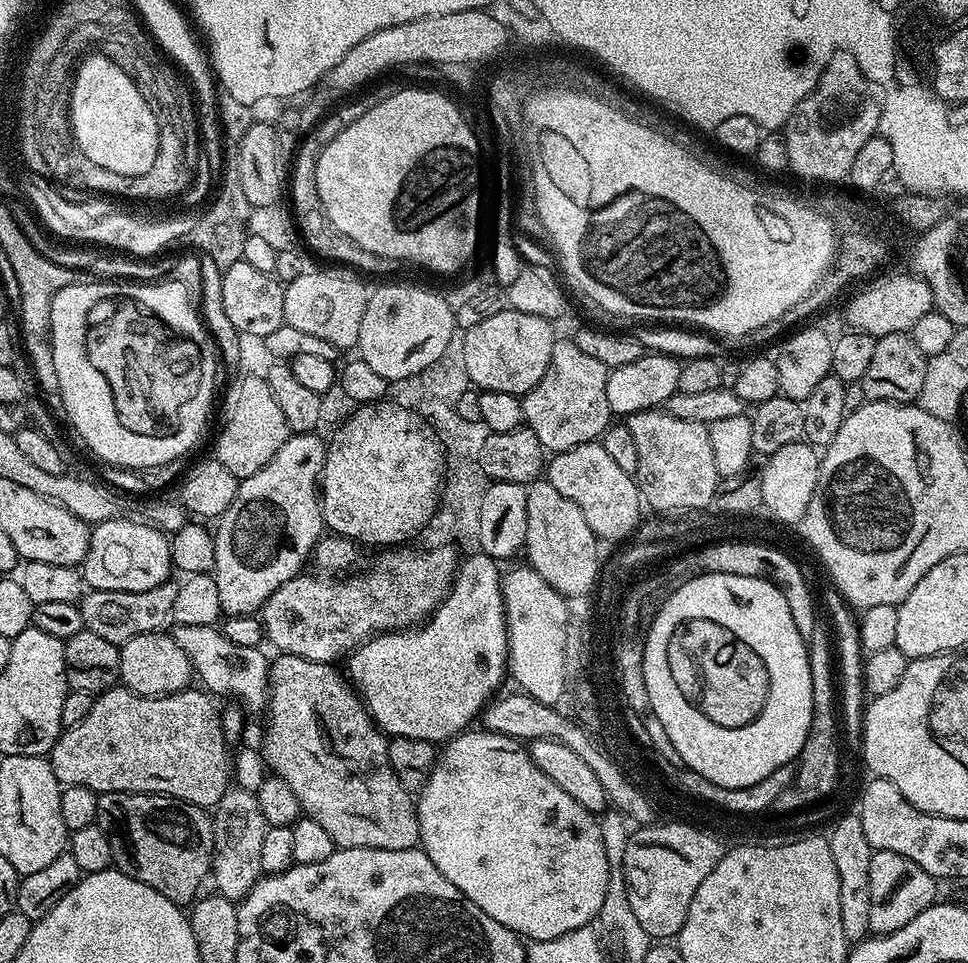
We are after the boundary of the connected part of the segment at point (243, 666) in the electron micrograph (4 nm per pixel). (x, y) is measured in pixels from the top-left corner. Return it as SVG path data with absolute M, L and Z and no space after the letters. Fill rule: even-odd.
M177 624L171 629L170 635L174 638L174 642L178 642L178 646L182 646L182 650L186 650L186 658L190 658L193 673L213 697L233 696L236 699L233 701L248 714L265 711L268 702L270 660L269 657L263 656L260 648L234 646L234 642L230 642L230 638L226 638L216 624L210 626Z

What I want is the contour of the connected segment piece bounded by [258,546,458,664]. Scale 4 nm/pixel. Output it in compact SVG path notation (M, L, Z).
M396 546L385 551L388 553L377 558L373 572L357 571L343 578L301 574L274 590L258 613L267 643L272 643L277 648L275 651L285 656L297 656L326 664L336 662L339 656L347 657L354 649L381 632L412 630L423 624L448 597L452 581L456 578L457 549L452 546L428 546L425 552L415 552L408 547L412 546Z

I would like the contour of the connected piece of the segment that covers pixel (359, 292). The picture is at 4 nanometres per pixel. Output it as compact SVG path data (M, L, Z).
M323 270L302 274L286 284L284 322L305 334L314 334L314 338L322 338L322 342L330 342L337 350L352 350L358 342L358 329L362 326L362 314L366 314L369 295L367 287L364 289L348 276L335 276Z

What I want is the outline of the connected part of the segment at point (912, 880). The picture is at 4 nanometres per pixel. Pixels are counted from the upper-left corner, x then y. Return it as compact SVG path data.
M890 850L873 851L870 858L870 922L869 933L877 936L889 936L894 930L902 930L906 922L914 922L922 910L937 903L937 877L926 874L918 862L902 858Z

